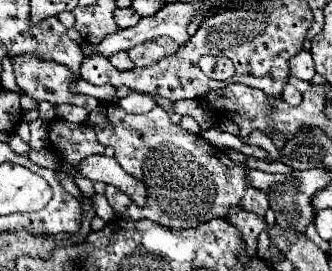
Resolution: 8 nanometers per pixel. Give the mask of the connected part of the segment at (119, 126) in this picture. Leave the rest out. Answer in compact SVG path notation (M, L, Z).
M101 101L97 109L89 113L87 125L97 133L103 145L115 149L115 159L133 177L145 183L149 193L149 205L145 209L133 205L125 193L109 187L105 197L119 219L151 219L171 229L197 227L213 217L225 217L231 207L243 207L257 215L265 215L269 209L265 193L253 189L245 179L247 167L233 163L223 149L213 147L201 135L185 131L181 125L171 123L169 113L163 107L153 107L149 113L133 115L125 113L117 103Z

